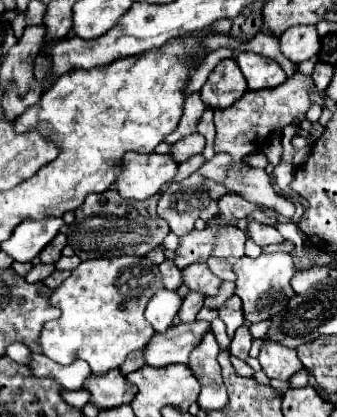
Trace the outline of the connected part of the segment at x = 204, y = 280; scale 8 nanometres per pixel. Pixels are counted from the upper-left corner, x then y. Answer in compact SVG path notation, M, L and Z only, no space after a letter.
M204 262L184 268L182 274L184 274L184 286L188 286L188 290L192 290L192 292L204 294L206 298L214 296L218 292L218 286L222 284L222 280L218 276L214 276Z

